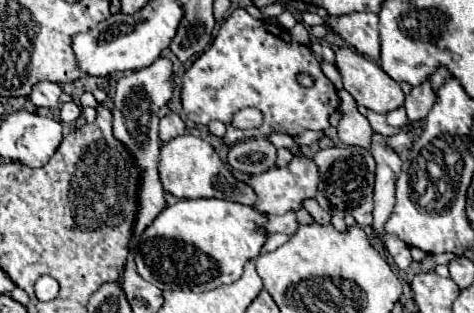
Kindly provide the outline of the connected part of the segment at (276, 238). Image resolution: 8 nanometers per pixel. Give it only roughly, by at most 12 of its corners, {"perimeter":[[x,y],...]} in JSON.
{"perimeter":[[275,233],[269,235],[261,254],[282,246],[289,236]]}

